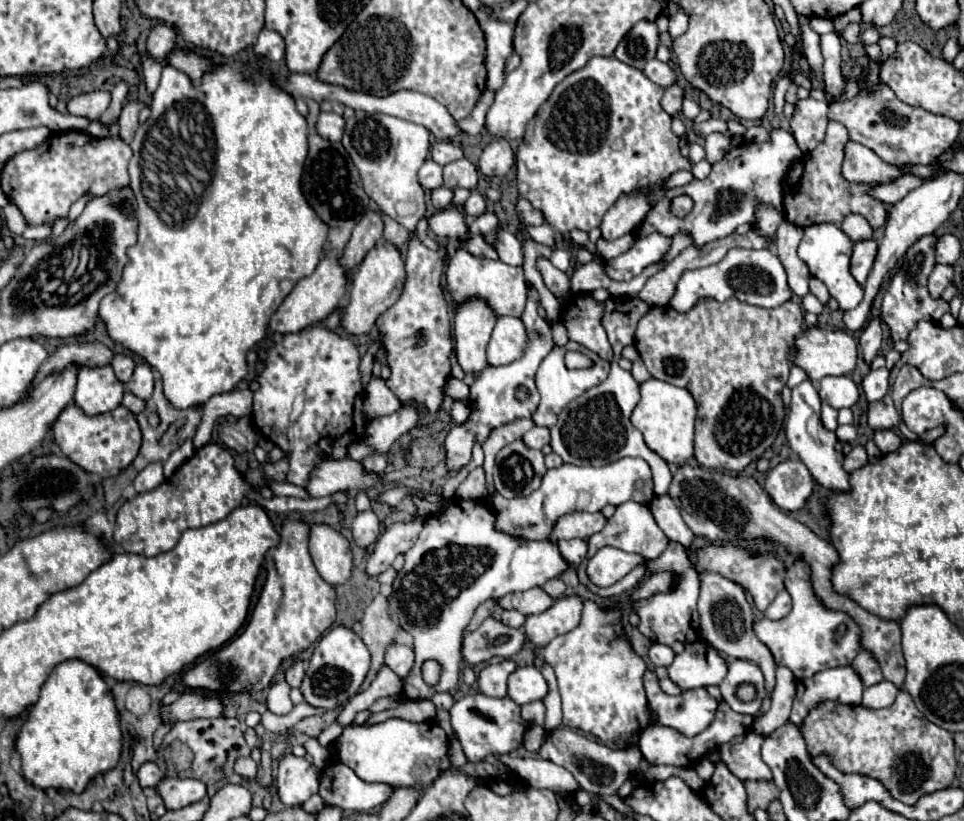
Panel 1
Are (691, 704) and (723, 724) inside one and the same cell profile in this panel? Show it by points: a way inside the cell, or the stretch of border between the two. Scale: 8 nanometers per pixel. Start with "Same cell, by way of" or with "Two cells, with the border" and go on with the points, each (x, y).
Two cells, with the border (652, 723), (674, 728), (683, 736), (694, 738), (703, 730), (706, 730), (709, 724), (713, 722), (715, 712), (722, 701)

